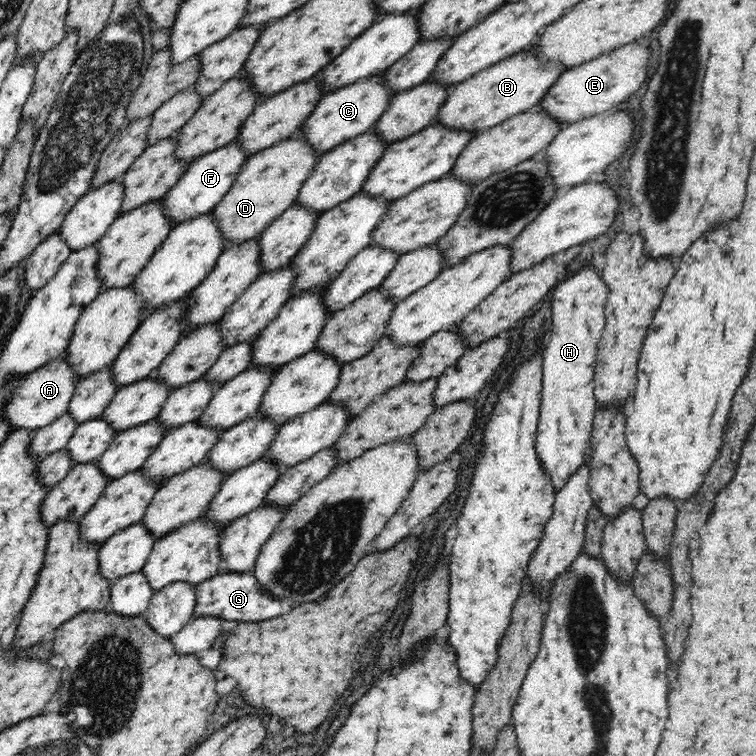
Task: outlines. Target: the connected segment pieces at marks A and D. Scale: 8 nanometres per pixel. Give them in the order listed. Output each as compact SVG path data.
M67 354L53 358L50 362L39 366L34 372L28 373L20 382L8 406L4 408L4 417L12 423L12 428L24 427L31 431L42 428L68 412L78 380L80 380L78 373L70 365Z
M298 131L272 147L252 154L238 174L232 189L219 206L212 210L225 233L228 246L232 247L240 241L262 234L266 227L271 226L286 209L293 206L304 182L312 176L312 170L323 153L306 139L306 135Z

